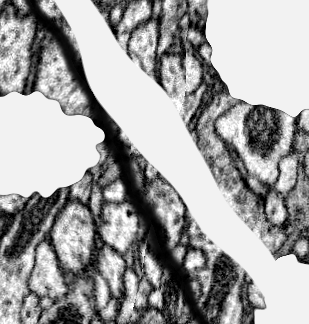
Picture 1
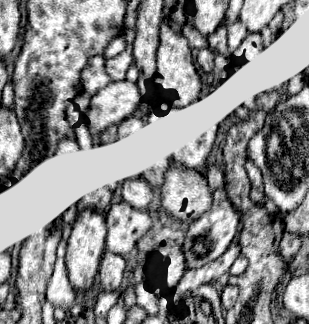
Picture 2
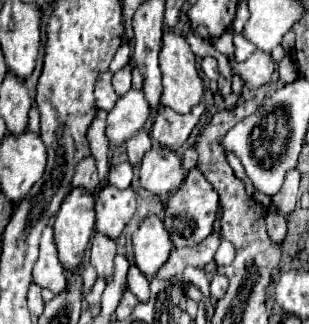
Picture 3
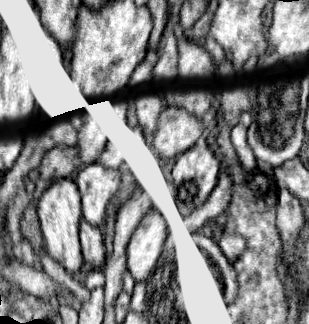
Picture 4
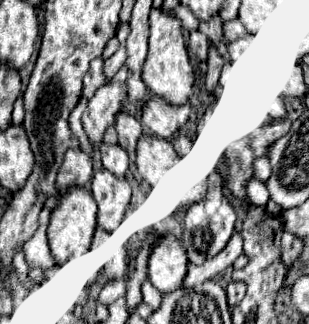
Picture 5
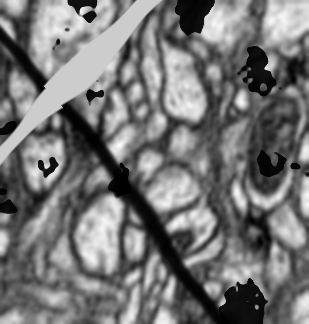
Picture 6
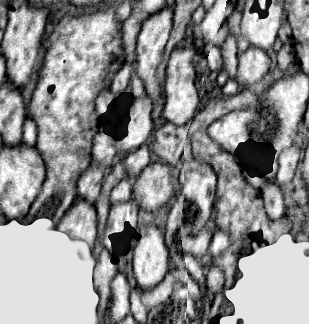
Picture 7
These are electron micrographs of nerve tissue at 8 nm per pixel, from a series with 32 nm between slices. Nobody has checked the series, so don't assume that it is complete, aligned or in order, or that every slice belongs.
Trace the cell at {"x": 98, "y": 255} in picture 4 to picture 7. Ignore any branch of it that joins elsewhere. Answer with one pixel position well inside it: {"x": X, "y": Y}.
{"x": 105, "y": 268}

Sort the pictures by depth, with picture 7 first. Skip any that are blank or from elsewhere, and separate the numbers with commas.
7, 1, 3, 2, 5, 6, 4

